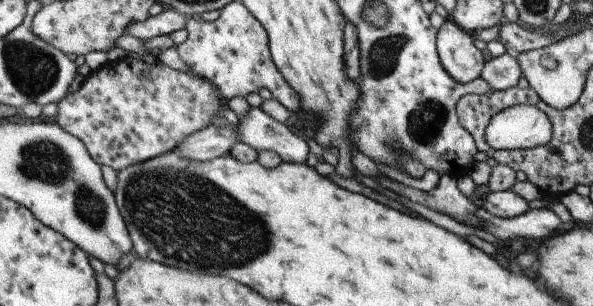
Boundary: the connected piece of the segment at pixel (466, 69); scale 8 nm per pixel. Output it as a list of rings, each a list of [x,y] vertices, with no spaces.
[[[448,17],[435,34],[437,57],[443,70],[459,83],[478,78],[485,63],[481,50],[474,47],[473,39]]]

